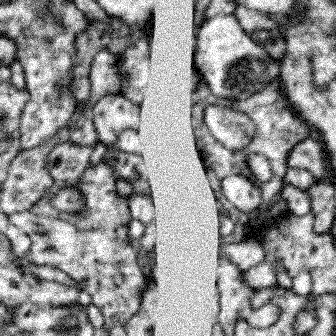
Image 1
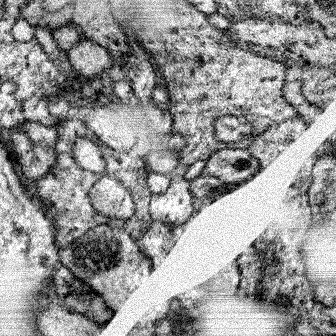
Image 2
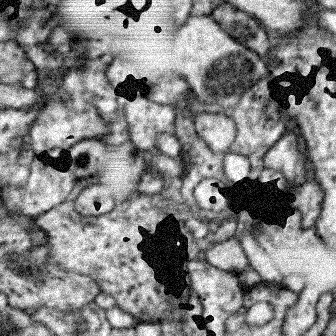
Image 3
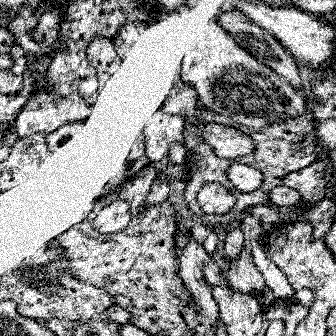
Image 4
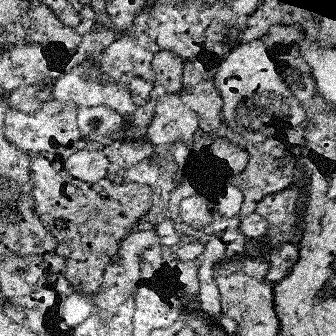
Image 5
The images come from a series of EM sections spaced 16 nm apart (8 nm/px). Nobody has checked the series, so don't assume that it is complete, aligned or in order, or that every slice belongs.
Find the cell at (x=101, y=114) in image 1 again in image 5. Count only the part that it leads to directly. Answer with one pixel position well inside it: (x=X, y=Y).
(x=173, y=122)

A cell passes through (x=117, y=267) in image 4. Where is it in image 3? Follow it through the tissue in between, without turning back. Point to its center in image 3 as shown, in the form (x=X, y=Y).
(x=121, y=250)

